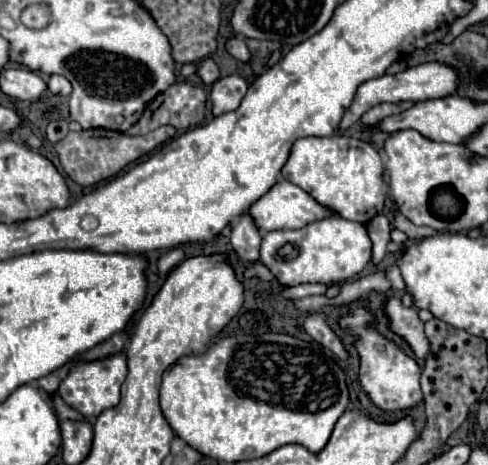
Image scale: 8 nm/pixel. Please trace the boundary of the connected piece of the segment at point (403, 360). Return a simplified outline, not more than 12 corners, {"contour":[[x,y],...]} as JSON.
{"contour":[[365,309],[341,325],[361,335],[361,387],[381,409],[423,399],[419,365],[375,329]]}

